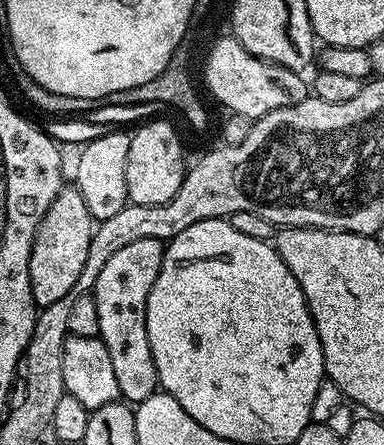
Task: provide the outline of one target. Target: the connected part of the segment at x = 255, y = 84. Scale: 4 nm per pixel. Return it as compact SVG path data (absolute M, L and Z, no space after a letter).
M226 35L213 45L205 61L205 85L221 105L229 108L230 114L256 119L279 107L293 105L307 95L307 81L295 69L288 69L270 61L259 59L244 49L236 37Z

